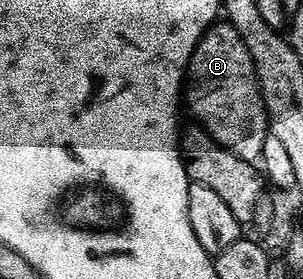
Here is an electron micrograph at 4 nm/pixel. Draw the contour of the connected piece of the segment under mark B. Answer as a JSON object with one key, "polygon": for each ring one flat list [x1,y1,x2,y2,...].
{"polygon":[[228,21,211,23,198,44,194,46,192,57,186,66,184,76,184,103,190,106,203,131,207,131,224,149,236,153,244,161,254,163,262,155,268,143,268,120,266,106,262,100,262,90,258,88,258,75,254,71,254,62,248,53,248,45,244,45,244,37,236,33,236,29]]}

